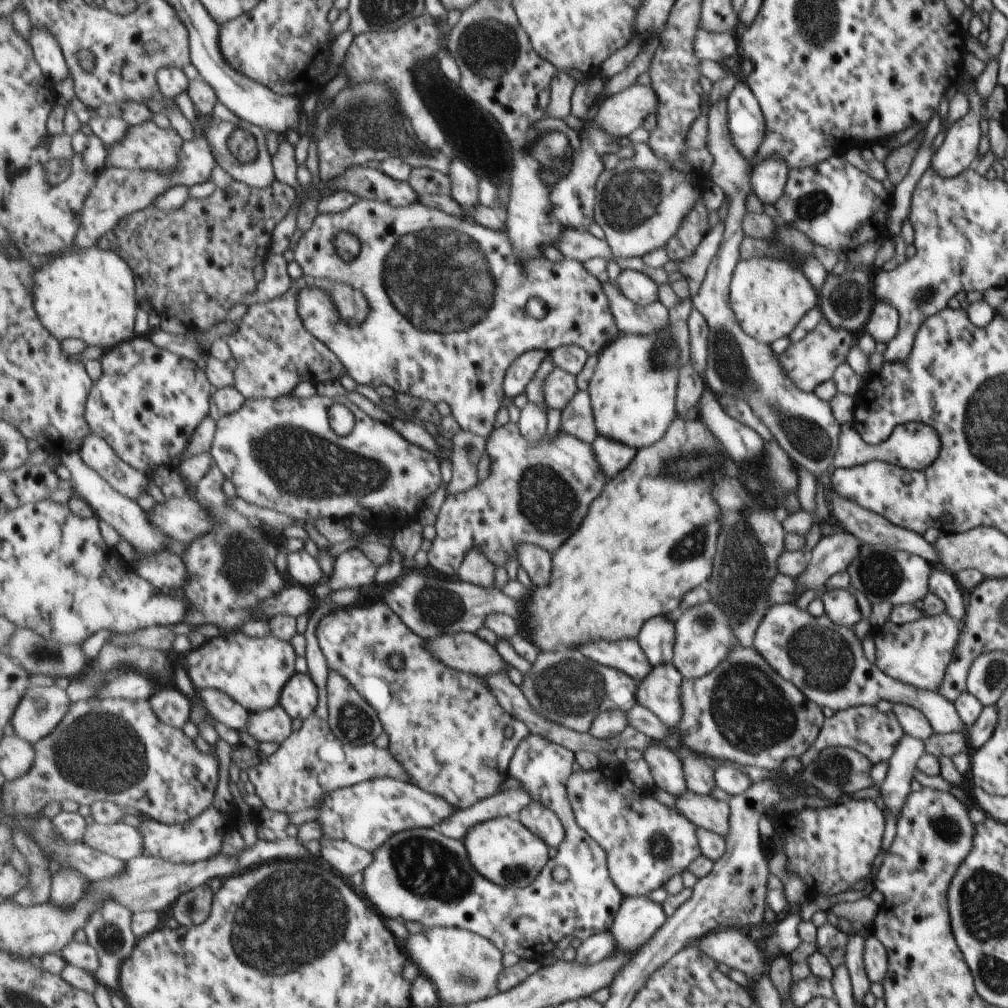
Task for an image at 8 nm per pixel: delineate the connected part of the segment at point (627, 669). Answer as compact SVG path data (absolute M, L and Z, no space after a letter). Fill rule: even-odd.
M623 639L617 644L609 642L591 642L579 648L586 657L592 658L602 665L627 673L636 681L641 682L650 675L652 666L641 648L638 639Z

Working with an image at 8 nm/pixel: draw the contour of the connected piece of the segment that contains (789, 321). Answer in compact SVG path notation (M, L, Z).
M773 257L748 258L747 260L740 258L733 269L728 286L728 303L741 330L766 345L792 332L801 318L815 306L815 300L817 296L815 296L814 286L801 269L794 267L789 261Z

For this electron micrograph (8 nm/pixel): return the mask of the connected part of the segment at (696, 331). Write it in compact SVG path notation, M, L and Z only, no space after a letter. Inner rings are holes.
M692 308L691 314L688 316L688 343L689 352L691 353L690 362L695 372L701 374L704 372L706 367L706 356L707 356L707 337L709 329L707 323L701 313L696 309Z

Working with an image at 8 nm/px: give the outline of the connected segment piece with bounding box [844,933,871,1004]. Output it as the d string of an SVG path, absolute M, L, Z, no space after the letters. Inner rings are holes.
M856 933L846 935L848 941L844 954L844 965L850 978L852 996L857 1004L861 1002L862 996L869 990L871 983L866 977L862 961L864 938Z

